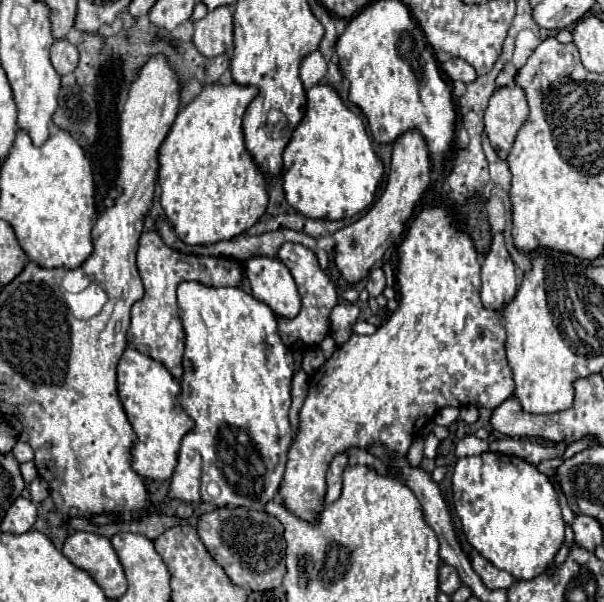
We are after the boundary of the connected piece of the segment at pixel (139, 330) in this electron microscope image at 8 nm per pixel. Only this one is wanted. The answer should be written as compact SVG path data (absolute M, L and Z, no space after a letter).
M144 231L138 247L138 271L144 283L144 297L132 307L132 323L128 329L128 343L140 353L160 361L176 381L182 379L184 367L184 329L178 319L176 287L182 281L194 281L202 271L212 271L212 287L238 287L244 277L244 265L232 257L200 257L172 251L164 245L156 231Z

